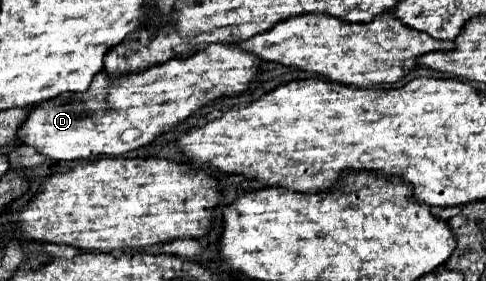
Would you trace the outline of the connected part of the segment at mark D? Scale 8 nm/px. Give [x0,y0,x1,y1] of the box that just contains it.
[17,43,261,161]

